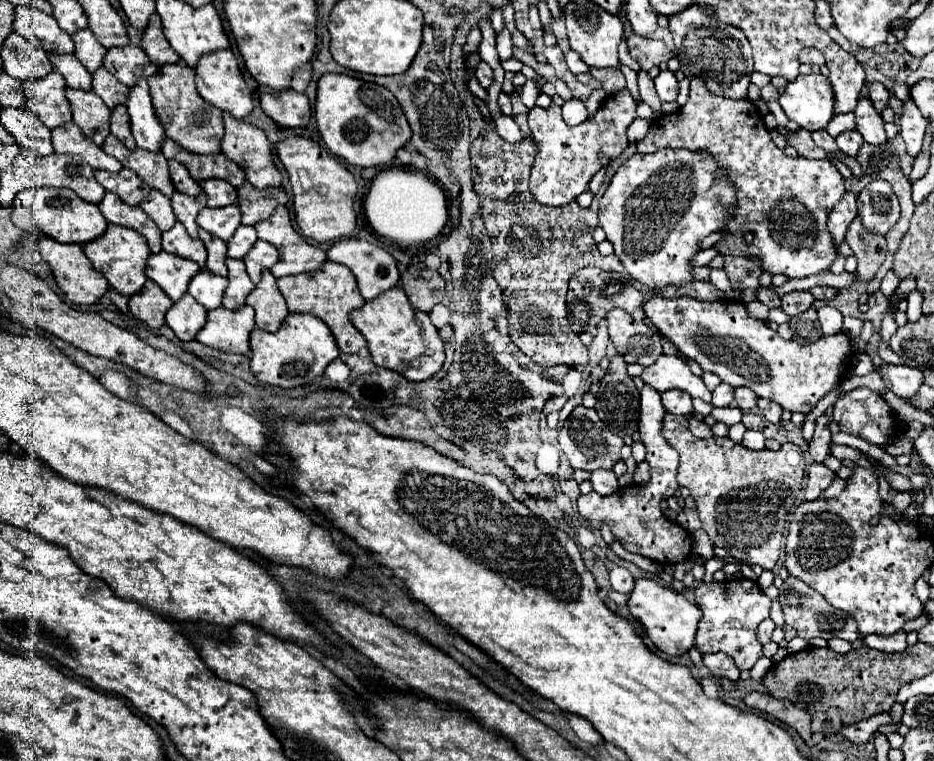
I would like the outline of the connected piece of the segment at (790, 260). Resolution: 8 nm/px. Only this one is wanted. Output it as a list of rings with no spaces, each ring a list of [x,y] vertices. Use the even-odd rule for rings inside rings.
[[[692,78],[688,102],[686,102],[678,112],[674,112],[674,114],[664,114],[664,116],[660,116],[658,120],[654,120],[652,126],[650,126],[648,136],[646,136],[644,140],[636,142],[638,152],[656,152],[656,150],[668,148],[668,146],[670,146],[670,148],[688,148],[688,150],[692,150],[692,152],[708,152],[708,154],[718,162],[718,168],[730,178],[730,182],[732,182],[734,188],[736,188],[736,208],[728,208],[730,220],[728,220],[728,226],[726,226],[726,236],[722,238],[720,244],[718,244],[718,242],[714,244],[714,248],[716,248],[722,256],[732,254],[732,256],[744,256],[744,258],[750,258],[750,260],[758,260],[762,270],[770,272],[772,276],[774,276],[774,274],[786,274],[788,278],[806,278],[806,276],[810,276],[810,274],[820,274],[820,272],[826,272],[826,270],[830,268],[832,260],[836,258],[836,248],[834,248],[834,244],[832,244],[830,232],[826,232],[826,230],[828,230],[826,220],[828,220],[828,214],[830,214],[830,210],[834,208],[834,204],[836,204],[836,202],[844,196],[844,192],[846,192],[846,188],[844,188],[844,178],[840,176],[840,172],[838,172],[828,160],[810,160],[810,158],[802,158],[802,156],[798,156],[798,158],[786,156],[784,150],[780,150],[780,148],[772,142],[768,130],[764,128],[764,120],[760,118],[760,114],[756,112],[754,104],[752,104],[748,98],[746,98],[746,100],[720,98],[720,96],[708,92],[708,88],[704,86],[702,78]],[[746,232],[752,232],[752,234],[754,234],[754,242],[752,242],[752,244],[746,244],[746,242],[744,242],[744,234],[746,234]]]

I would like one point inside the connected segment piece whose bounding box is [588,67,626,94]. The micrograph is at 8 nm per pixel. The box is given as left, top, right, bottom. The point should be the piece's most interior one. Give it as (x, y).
(614, 81)

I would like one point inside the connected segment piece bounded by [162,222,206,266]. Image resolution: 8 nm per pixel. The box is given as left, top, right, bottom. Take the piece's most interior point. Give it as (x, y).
(176, 240)

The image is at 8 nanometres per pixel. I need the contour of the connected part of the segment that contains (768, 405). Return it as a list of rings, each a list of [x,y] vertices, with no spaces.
[[[758,400],[758,410],[760,410],[760,414],[768,420],[768,422],[772,422],[772,424],[780,424],[782,422],[782,408],[780,408],[780,404],[776,404],[776,402],[772,402],[772,400]]]

